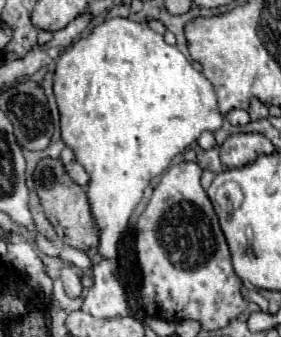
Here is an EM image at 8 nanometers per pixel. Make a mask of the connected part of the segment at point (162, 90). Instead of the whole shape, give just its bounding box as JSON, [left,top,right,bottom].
[54,18,224,318]

